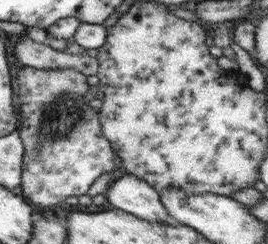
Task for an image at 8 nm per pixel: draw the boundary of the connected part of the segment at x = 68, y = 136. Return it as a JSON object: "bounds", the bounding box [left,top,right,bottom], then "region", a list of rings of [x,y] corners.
{"bounds":[17,66,119,207],"region":[[[24,66],[17,73],[19,79],[19,103],[22,108],[22,139],[26,145],[22,192],[36,207],[56,207],[70,197],[87,195],[107,173],[119,171],[116,166],[117,151],[106,138],[98,111],[90,105],[96,95],[88,74],[78,69],[38,69]]]}

